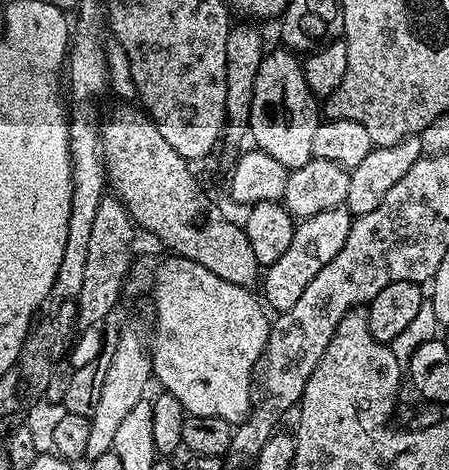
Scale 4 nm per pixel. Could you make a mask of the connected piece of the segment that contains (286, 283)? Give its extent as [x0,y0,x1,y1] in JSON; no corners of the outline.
[260,206,351,313]

